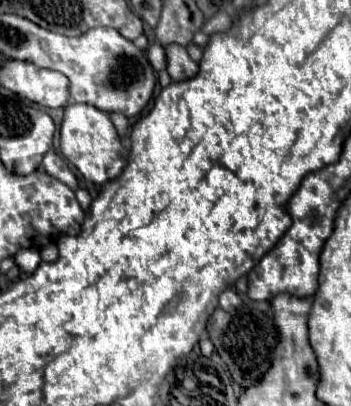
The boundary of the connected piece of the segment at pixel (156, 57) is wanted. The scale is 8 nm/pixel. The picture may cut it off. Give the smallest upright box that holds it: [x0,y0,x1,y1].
[147,45,165,71]

